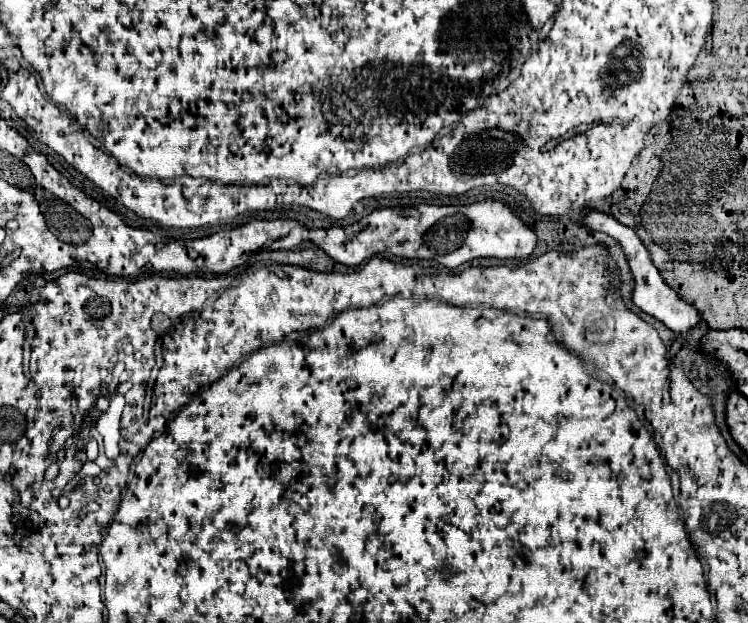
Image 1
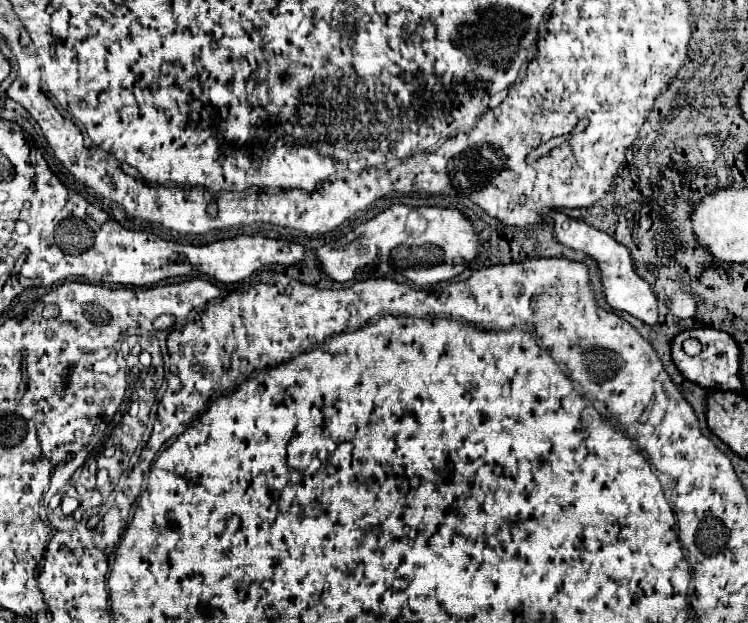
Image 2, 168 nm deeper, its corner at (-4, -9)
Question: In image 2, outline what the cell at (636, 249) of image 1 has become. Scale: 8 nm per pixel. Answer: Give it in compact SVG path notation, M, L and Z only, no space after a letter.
M550 212L548 216L552 216L552 234L554 234L556 242L560 242L562 246L568 246L572 250L586 252L596 262L596 266L600 268L606 304L610 304L614 310L624 310L624 312L640 318L642 322L654 326L656 324L656 316L658 316L656 294L650 290L650 286L642 278L638 278L628 248L622 246L622 244L618 244L606 232L600 232L600 230L596 230L596 228L580 222L580 220L568 218L566 214Z

